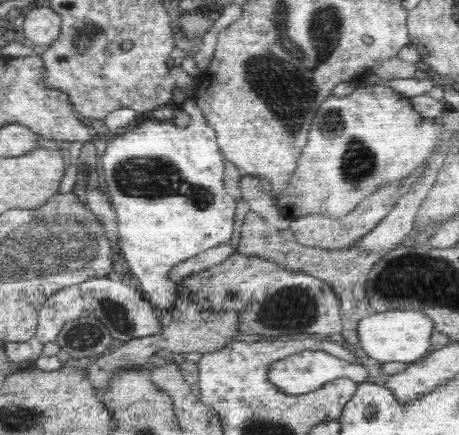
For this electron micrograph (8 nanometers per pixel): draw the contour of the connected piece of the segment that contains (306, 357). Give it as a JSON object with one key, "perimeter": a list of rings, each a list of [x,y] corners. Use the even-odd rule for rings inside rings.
{"perimeter":[[[303,350],[273,361],[267,367],[268,381],[286,395],[304,395],[304,393],[316,391],[316,389],[324,387],[326,383],[342,377],[350,378],[360,383],[360,381],[368,379],[368,371],[361,364],[339,359],[330,350]]]}

